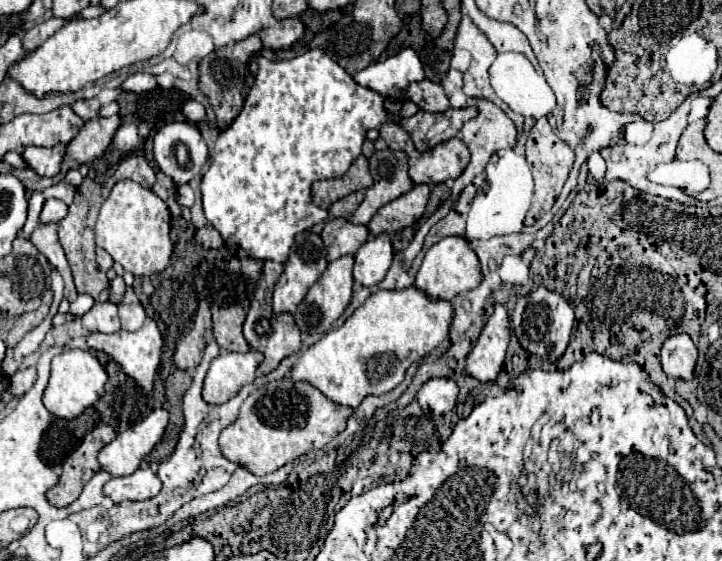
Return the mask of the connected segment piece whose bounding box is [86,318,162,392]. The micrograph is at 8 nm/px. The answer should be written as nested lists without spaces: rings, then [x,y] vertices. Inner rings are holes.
[[[146,318],[144,326],[136,332],[128,332],[128,330],[120,330],[114,334],[94,332],[86,338],[86,344],[90,350],[106,352],[108,356],[112,356],[112,360],[118,362],[122,366],[122,370],[142,386],[142,390],[146,390],[146,392],[152,390],[154,376],[156,376],[156,370],[160,364],[160,352],[162,352],[162,334],[152,318]]]

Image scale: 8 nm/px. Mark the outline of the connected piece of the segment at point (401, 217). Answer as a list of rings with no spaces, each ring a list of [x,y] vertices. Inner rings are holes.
[[[416,184],[404,196],[382,206],[374,214],[374,218],[368,222],[370,234],[372,236],[378,236],[382,232],[392,234],[392,232],[398,232],[406,226],[412,226],[424,214],[426,204],[428,204],[428,196],[430,196],[430,188],[426,184]]]

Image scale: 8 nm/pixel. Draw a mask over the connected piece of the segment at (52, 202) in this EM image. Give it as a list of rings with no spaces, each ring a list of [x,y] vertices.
[[[48,198],[48,200],[44,202],[40,220],[42,220],[42,222],[58,222],[58,220],[62,220],[62,218],[66,216],[66,212],[68,212],[68,206],[66,206],[62,200],[58,200],[58,198]]]

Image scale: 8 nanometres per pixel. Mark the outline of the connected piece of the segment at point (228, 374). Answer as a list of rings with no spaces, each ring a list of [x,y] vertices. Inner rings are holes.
[[[250,350],[246,354],[220,352],[210,362],[210,368],[208,368],[208,374],[206,374],[206,380],[204,380],[204,388],[202,388],[202,398],[208,404],[224,404],[224,402],[228,402],[244,384],[250,384],[256,378],[256,368],[262,362],[262,358],[264,356],[260,352],[256,352],[256,350]]]

